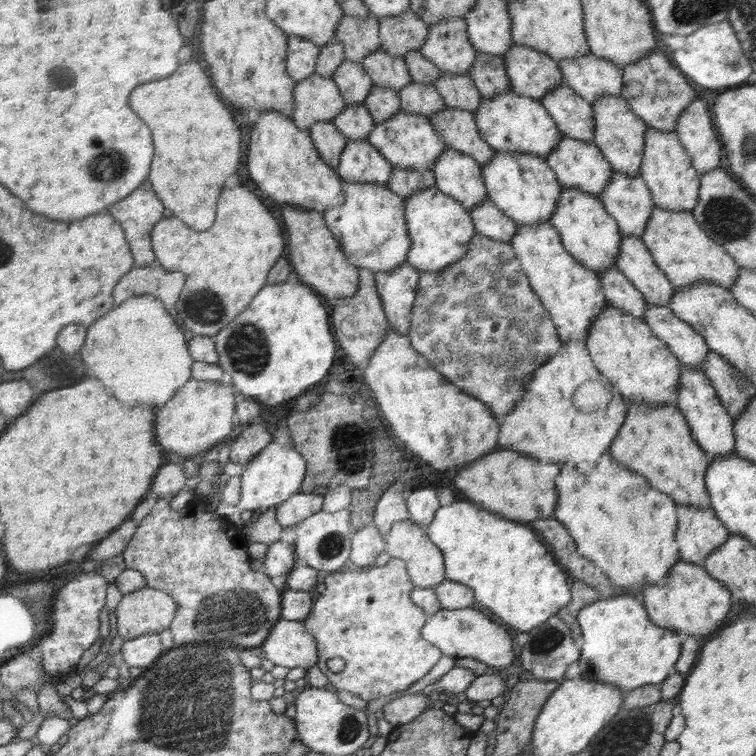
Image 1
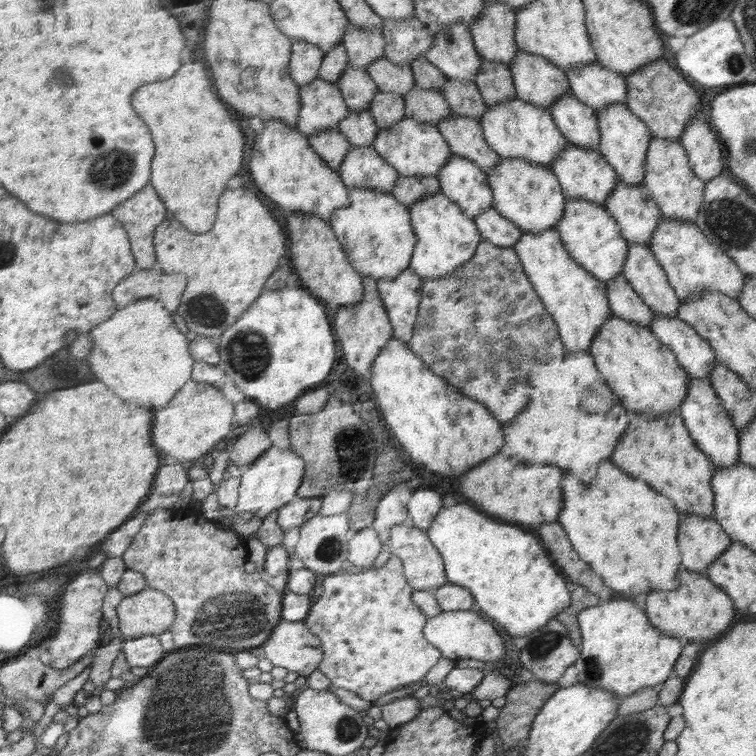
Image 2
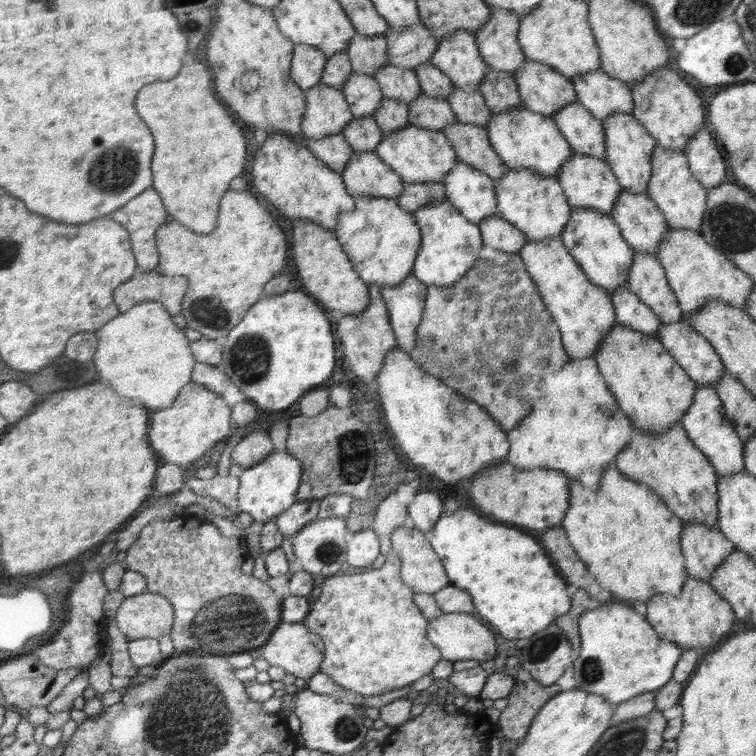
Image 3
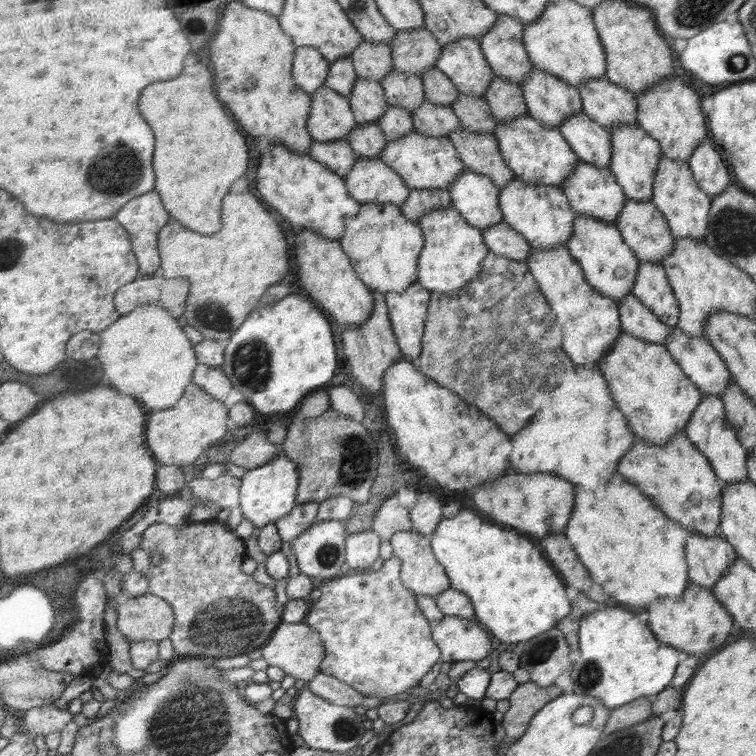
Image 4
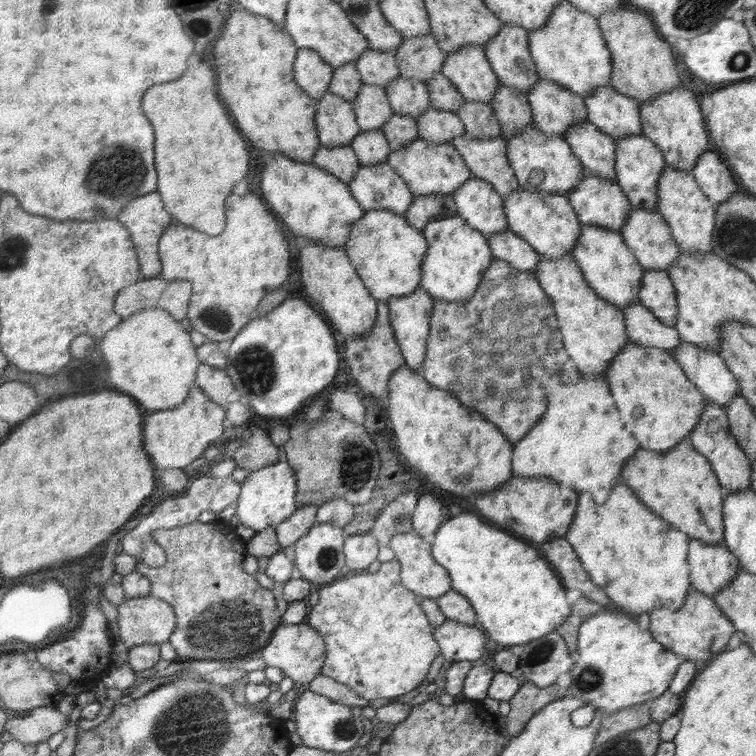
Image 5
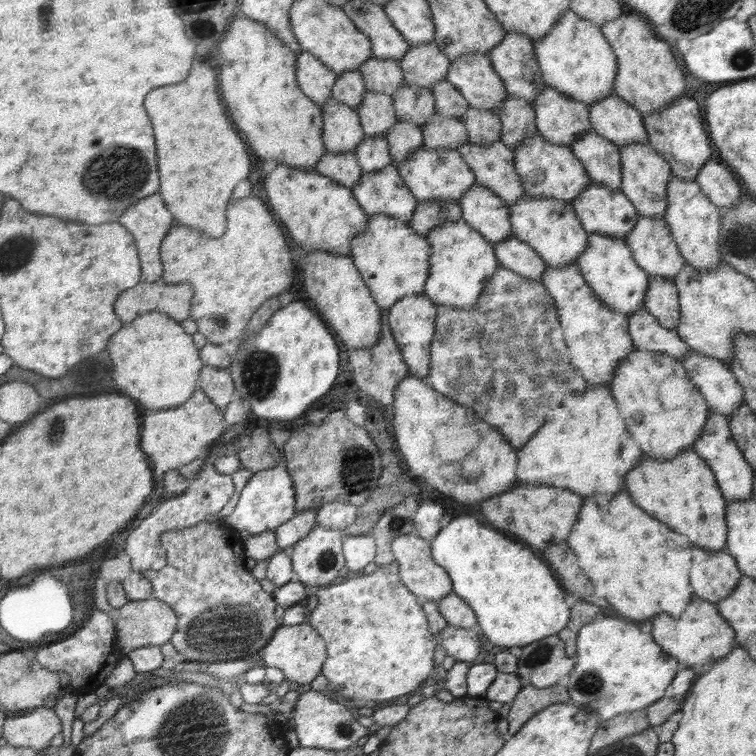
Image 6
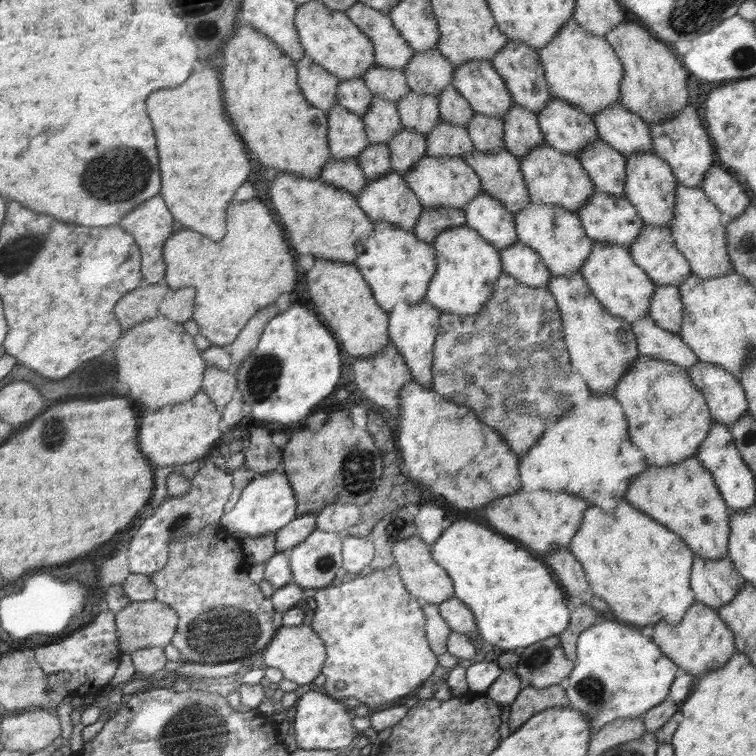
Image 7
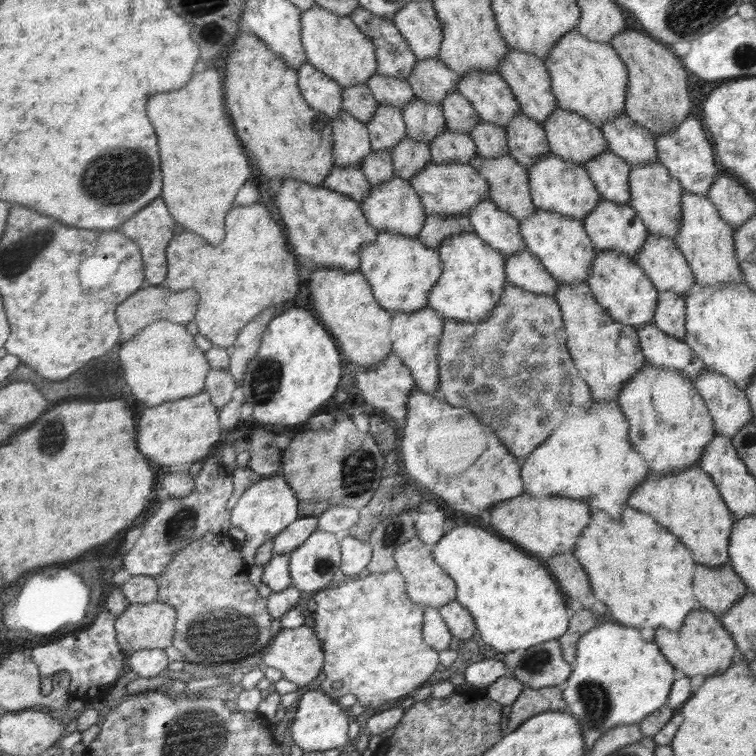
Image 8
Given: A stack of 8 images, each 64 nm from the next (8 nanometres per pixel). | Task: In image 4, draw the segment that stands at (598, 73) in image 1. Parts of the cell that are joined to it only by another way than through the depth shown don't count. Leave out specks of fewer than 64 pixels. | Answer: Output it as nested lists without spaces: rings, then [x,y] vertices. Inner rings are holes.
[[[592,79],[580,86],[584,114],[611,132],[618,123],[636,125],[638,100],[620,85],[606,79]]]

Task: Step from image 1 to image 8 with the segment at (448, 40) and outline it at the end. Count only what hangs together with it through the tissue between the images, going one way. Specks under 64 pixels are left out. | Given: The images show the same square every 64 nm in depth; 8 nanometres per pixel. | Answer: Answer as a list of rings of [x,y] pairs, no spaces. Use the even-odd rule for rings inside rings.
[[[472,71],[470,75],[459,78],[455,90],[471,102],[480,120],[497,124],[504,129],[516,113],[522,112],[512,88],[497,72]]]

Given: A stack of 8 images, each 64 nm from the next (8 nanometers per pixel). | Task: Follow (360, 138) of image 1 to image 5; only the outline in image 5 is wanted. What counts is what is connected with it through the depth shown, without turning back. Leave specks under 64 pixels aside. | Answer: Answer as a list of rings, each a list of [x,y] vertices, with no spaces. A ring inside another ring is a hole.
[[[382,130],[360,132],[350,147],[359,157],[359,164],[363,166],[384,163],[391,153],[391,146],[388,145],[387,137]]]

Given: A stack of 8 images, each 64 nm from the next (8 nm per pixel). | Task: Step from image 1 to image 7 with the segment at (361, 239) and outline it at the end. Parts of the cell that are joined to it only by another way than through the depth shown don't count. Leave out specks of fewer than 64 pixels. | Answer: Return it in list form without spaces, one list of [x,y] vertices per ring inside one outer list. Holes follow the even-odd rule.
[[[375,223],[374,234],[356,244],[356,266],[371,286],[375,300],[387,311],[398,303],[422,302],[430,279],[436,272],[436,249],[427,241],[420,240],[414,231],[407,231],[395,224]]]

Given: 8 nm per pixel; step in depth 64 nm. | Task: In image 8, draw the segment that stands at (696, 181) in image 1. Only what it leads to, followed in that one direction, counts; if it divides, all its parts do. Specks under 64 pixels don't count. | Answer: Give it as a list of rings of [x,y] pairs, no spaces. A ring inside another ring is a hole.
[[[684,190],[681,198],[681,211],[682,220],[678,238],[675,243],[680,248],[680,251],[686,257],[688,264],[691,267],[691,271],[695,275],[695,282],[698,286],[712,286],[714,283],[720,284],[738,284],[743,282],[743,274],[735,257],[734,250],[734,227],[728,224],[720,214],[719,209],[716,205],[707,197],[702,195],[695,195]]]

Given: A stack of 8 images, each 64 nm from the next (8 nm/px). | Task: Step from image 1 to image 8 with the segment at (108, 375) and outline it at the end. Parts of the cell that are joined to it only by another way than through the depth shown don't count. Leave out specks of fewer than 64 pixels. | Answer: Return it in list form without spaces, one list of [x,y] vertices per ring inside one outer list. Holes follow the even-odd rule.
[[[159,320],[144,327],[131,341],[121,343],[119,358],[126,368],[126,380],[134,388],[136,398],[154,408],[162,403],[198,395],[205,390],[210,372],[209,361],[202,350],[196,348],[194,335],[186,332],[186,326],[169,320]]]

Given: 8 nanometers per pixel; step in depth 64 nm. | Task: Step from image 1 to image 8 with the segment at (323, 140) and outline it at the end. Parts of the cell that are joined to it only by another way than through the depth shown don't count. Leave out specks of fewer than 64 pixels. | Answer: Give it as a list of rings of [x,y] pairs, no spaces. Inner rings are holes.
[[[336,167],[324,180],[323,186],[363,202],[370,195],[373,185],[360,167]]]

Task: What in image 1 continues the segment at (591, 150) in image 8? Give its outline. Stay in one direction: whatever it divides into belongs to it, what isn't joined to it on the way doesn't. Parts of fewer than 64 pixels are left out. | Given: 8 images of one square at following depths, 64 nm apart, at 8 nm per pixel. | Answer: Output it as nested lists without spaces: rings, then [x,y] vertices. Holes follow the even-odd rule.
[[[514,42],[503,58],[513,91],[522,96],[542,101],[544,96],[564,84],[558,62],[545,52]]]

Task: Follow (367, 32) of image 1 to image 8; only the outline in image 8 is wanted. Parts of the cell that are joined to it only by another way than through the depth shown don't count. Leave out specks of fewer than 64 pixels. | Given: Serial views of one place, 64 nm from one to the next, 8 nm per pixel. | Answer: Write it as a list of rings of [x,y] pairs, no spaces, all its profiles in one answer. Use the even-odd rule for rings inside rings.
[[[377,72],[367,80],[367,87],[380,105],[401,109],[415,98],[413,88],[404,79],[384,78]]]

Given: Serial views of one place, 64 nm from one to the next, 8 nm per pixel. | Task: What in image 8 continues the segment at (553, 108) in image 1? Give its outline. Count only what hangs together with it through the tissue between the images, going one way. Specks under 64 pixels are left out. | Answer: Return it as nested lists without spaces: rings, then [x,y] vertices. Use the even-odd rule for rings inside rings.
[[[603,152],[591,162],[584,164],[595,187],[602,198],[619,205],[630,204],[632,192],[630,187],[631,165],[616,153]]]

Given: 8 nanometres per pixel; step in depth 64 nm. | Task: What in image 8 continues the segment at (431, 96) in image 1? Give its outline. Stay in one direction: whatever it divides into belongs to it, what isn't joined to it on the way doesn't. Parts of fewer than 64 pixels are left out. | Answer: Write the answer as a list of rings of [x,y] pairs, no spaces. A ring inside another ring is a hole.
[[[446,131],[434,143],[428,145],[432,161],[435,163],[470,164],[478,156],[478,147],[468,133]]]

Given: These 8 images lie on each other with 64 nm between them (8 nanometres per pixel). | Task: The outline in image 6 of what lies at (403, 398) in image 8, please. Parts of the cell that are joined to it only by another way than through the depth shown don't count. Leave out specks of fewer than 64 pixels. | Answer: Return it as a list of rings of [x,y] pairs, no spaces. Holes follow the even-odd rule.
[[[382,309],[383,330],[382,339],[375,344],[374,347],[367,349],[348,349],[349,362],[352,366],[352,374],[354,374],[354,382],[356,389],[364,390],[368,396],[382,402],[382,404],[394,404],[396,386],[410,374],[404,359],[402,350],[399,348],[398,342],[395,340],[391,327],[388,326],[387,319],[390,318],[389,309]]]

